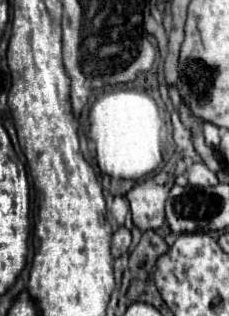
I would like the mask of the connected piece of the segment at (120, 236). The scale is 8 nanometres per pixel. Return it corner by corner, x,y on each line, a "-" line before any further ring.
120,226
116,232
114,232
114,238
112,238
112,256
118,258
120,254
128,252
130,248
130,240
132,240
132,234
126,226

